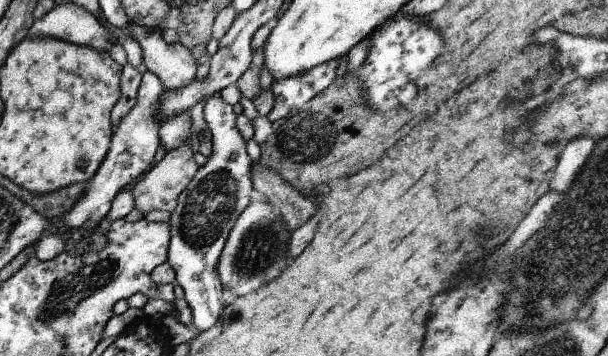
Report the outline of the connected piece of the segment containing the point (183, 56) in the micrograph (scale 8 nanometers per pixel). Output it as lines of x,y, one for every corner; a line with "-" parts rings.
131,23
127,26
127,33
139,45
147,71
157,76
165,89
179,90
195,80
198,62
181,43
166,44
159,31

